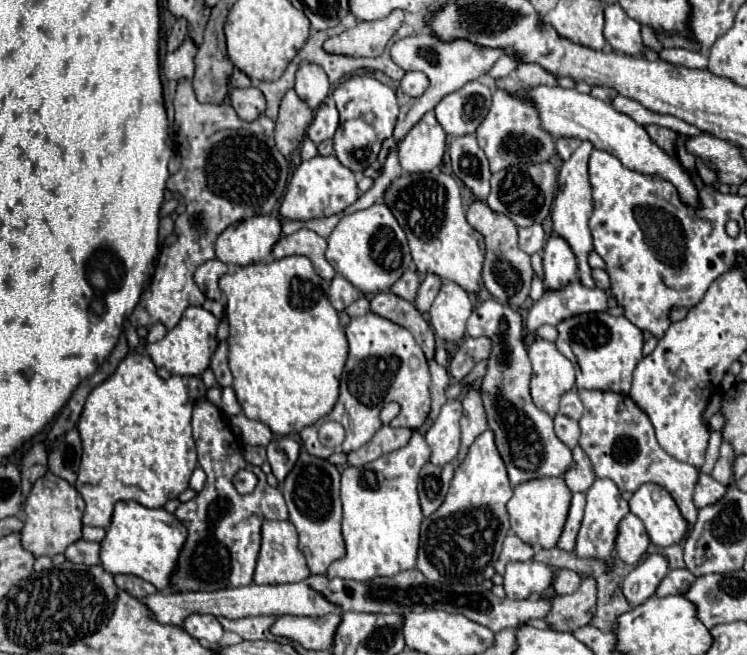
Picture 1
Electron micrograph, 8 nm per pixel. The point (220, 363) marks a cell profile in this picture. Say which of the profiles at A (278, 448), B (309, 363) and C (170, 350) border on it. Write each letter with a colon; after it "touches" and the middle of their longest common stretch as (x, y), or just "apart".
A: apart
B: touches (228, 363)
C: touches (213, 354)

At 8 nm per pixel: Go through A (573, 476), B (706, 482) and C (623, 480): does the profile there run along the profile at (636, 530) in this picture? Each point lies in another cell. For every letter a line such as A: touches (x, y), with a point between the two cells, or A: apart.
A: apart
B: apart
C: apart

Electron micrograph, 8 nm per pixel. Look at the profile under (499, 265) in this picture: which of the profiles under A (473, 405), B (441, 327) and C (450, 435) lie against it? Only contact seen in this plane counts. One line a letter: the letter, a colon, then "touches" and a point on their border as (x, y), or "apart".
A: apart
B: apart
C: apart

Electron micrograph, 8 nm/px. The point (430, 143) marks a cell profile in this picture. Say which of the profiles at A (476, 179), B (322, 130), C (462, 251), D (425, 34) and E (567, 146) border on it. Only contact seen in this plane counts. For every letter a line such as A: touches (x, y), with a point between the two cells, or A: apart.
A: touches (446, 146)
B: apart
C: touches (421, 172)
D: touches (413, 126)
E: apart

